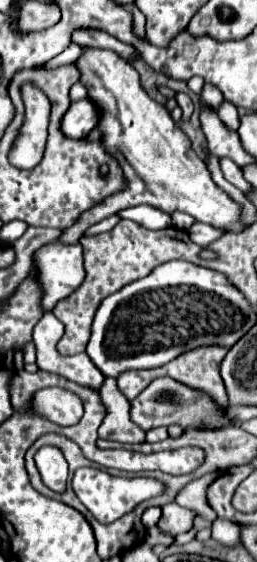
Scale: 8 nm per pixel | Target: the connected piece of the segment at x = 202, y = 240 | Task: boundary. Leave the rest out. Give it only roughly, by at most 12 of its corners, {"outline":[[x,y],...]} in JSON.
{"outline":[[194,222],[190,239],[201,247],[213,242],[213,227]]}

